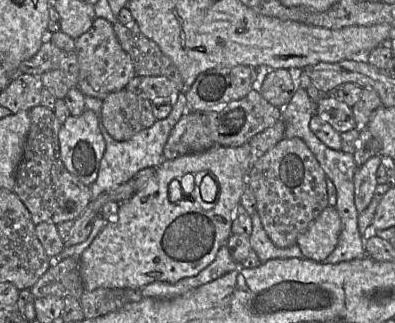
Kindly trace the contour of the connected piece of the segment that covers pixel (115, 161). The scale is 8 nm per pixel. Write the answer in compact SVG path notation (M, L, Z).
M178 92L172 98L172 110L168 117L160 120L157 119L149 128L143 127L142 130L127 141L116 141L100 123L100 131L105 140L106 148L100 162L97 179L92 185L90 185L91 200L96 199L103 192L109 191L125 182L128 182L137 172L144 168L157 168L160 166L165 160L163 156L163 148L171 130L179 121L181 116L189 110L191 109L188 106L184 92Z

